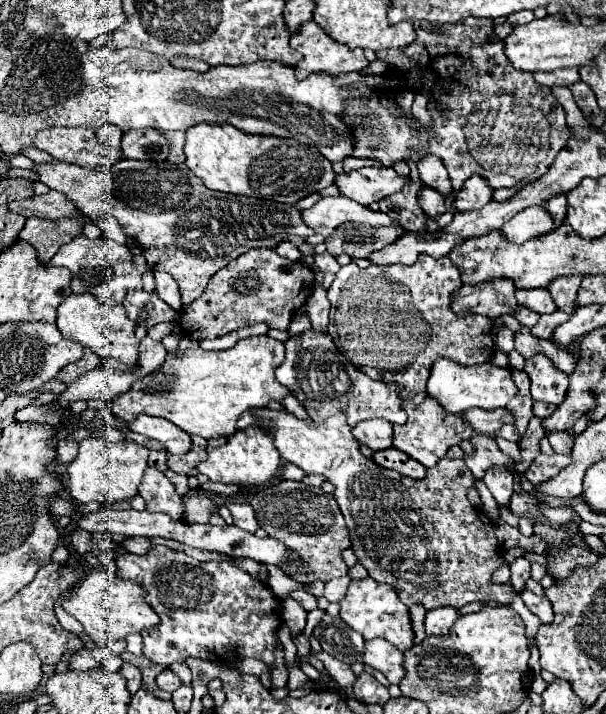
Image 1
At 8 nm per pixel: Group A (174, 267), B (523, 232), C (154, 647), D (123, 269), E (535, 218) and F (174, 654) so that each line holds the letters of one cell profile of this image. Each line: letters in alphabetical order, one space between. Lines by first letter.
A
B E
C F
D

